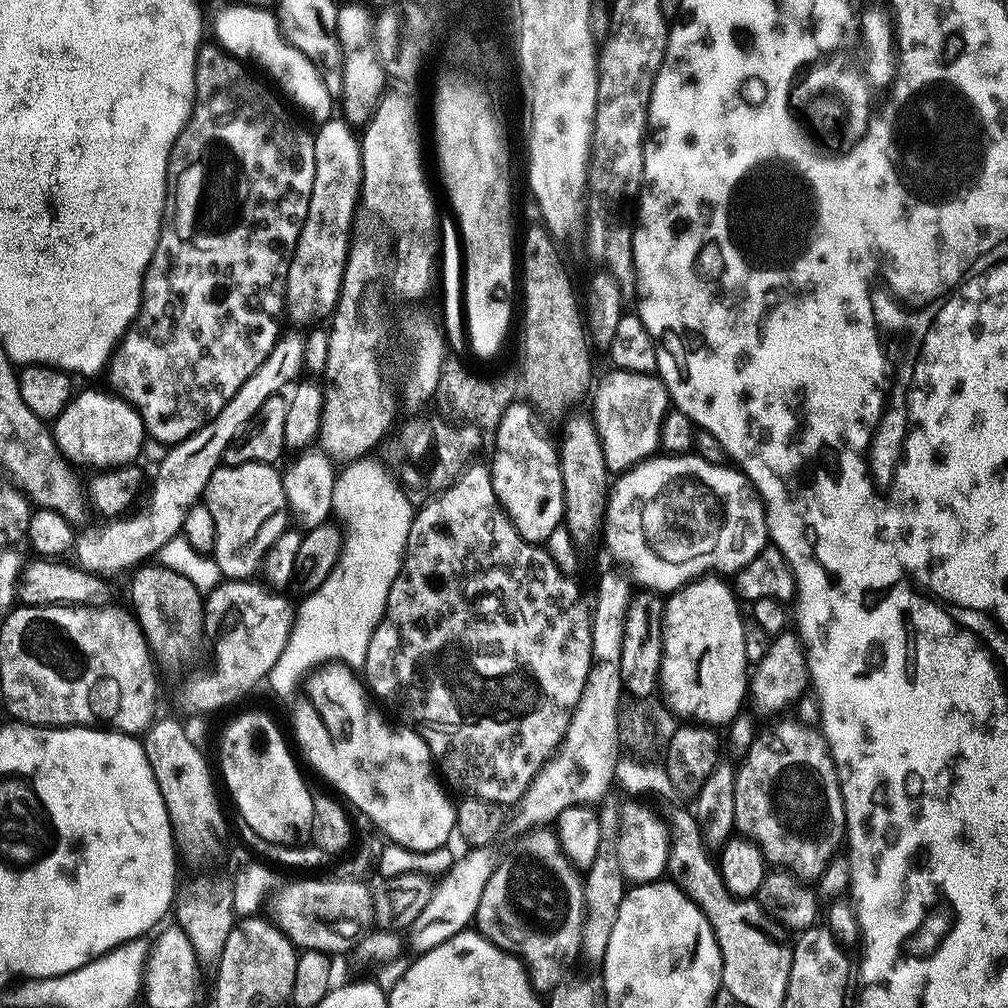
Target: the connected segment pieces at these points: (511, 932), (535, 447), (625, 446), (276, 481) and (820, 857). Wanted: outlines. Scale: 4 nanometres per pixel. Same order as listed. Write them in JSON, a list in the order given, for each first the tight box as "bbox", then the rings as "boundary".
[{"bbox":[475,826,584,994],"boundary":[[[536,826],[520,834],[516,845],[499,857],[486,890],[482,890],[475,931],[517,956],[528,969],[533,988],[547,994],[573,971],[572,963],[581,959],[583,925],[584,881],[576,865],[566,858],[555,831]]]},{"bbox":[490,402,564,545],"boundary":[[[513,402],[505,410],[499,424],[494,429],[495,448],[490,459],[492,485],[505,514],[512,520],[512,525],[522,534],[522,538],[531,544],[543,545],[554,534],[556,528],[564,524],[564,487],[560,469],[560,453],[557,445],[546,440],[534,424],[535,411],[529,403]]]},{"bbox":[595,371,670,474],"boundary":[[[609,371],[609,376],[595,387],[596,429],[602,442],[609,473],[619,474],[643,463],[660,448],[660,424],[670,410],[668,391],[659,375]]]},{"bbox":[203,463,290,580],"boundary":[[[242,463],[242,464],[221,464],[219,465],[213,472],[212,476],[210,476],[210,480],[207,482],[207,486],[204,490],[203,503],[206,504],[207,509],[210,510],[210,514],[214,517],[215,524],[215,546],[212,551],[213,560],[218,562],[218,568],[221,572],[221,575],[225,579],[230,580],[249,580],[255,577],[255,573],[257,574],[261,571],[263,567],[263,561],[266,559],[266,555],[269,549],[274,545],[276,539],[288,528],[290,521],[290,514],[288,512],[288,500],[285,498],[285,486],[283,475],[279,472],[277,467],[274,467],[270,464],[264,463]]]},{"bbox":[734,718,846,882],"boundary":[[[796,718],[791,720],[780,720],[773,728],[757,731],[754,742],[748,747],[747,752],[743,753],[736,769],[736,781],[734,782],[734,818],[736,819],[735,831],[739,835],[753,840],[760,847],[765,861],[769,865],[775,866],[780,870],[787,870],[793,876],[800,877],[805,882],[815,881],[826,870],[826,866],[831,862],[832,857],[837,853],[836,846],[845,839],[846,829],[844,827],[844,803],[840,793],[840,783],[836,767],[832,761],[832,755],[828,753],[828,744],[824,741],[823,735],[815,727],[804,725]]]}]

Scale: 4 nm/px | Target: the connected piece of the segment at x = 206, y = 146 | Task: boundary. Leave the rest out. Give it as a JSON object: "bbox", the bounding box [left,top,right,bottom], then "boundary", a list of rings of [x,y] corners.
{"bbox":[106,46,315,446],"boundary":[[[219,46],[201,47],[196,59],[196,103],[192,105],[192,117],[188,125],[180,132],[176,145],[172,148],[172,157],[168,163],[168,175],[174,178],[174,191],[170,196],[170,215],[160,229],[160,241],[154,252],[154,258],[144,276],[144,295],[140,314],[130,331],[117,347],[107,369],[106,376],[112,379],[111,387],[123,396],[137,414],[144,420],[144,431],[149,437],[161,440],[164,446],[171,446],[190,438],[199,428],[206,426],[234,398],[236,391],[266,362],[270,350],[274,350],[282,335],[279,320],[286,312],[288,294],[288,271],[295,252],[299,234],[310,210],[310,194],[314,190],[314,142],[315,135],[307,132],[290,113],[284,109],[285,101],[267,83],[259,84],[241,61],[228,55]]]}

